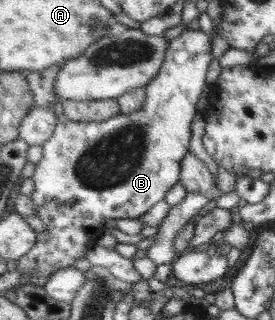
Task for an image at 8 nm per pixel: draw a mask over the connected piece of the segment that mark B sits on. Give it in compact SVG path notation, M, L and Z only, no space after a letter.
M186 29L178 37L170 40L169 47L167 47L167 53L165 53L165 59L163 66L159 69L158 75L145 87L146 89L146 99L144 100L143 106L140 110L129 114L120 114L108 120L95 121L95 122L77 122L71 121L64 117L59 117L56 122L55 130L49 140L42 146L43 147L43 157L41 160L35 164L35 172L33 173L33 185L35 185L35 190L30 196L33 200L33 206L35 207L35 214L45 225L45 230L43 232L37 232L37 240L35 240L35 245L27 254L23 255L22 258L17 260L17 271L21 273L27 273L29 278L27 278L27 284L35 287L44 287L49 279L51 273L55 273L58 269L63 269L63 267L73 267L75 266L75 261L77 259L83 259L85 257L85 251L91 249L91 246L97 244L97 239L100 235L105 232L105 220L106 219L136 219L141 218L145 213L148 213L160 200L164 200L167 191L173 187L177 182L179 182L181 162L183 161L183 156L189 152L190 140L192 136L191 124L195 115L199 112L196 110L197 103L202 97L202 93L206 85L206 74L209 64L213 59L212 50L213 41L204 34L201 29L199 31L191 31Z

